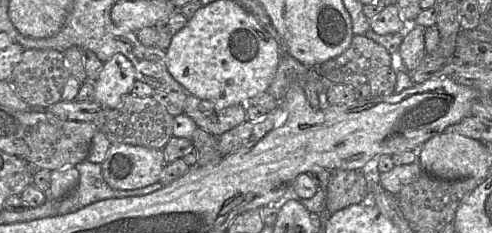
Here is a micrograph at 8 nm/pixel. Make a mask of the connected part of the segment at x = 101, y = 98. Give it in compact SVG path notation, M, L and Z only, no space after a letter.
M121 53L104 62L95 84L95 101L103 108L118 107L131 93L135 82L135 69L131 61Z

